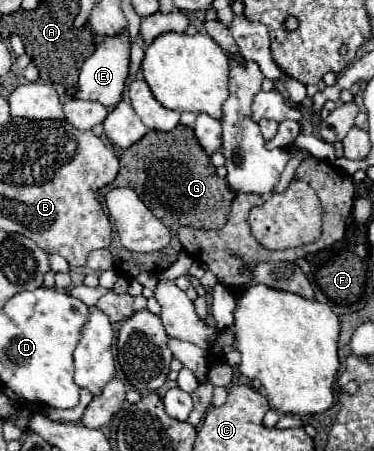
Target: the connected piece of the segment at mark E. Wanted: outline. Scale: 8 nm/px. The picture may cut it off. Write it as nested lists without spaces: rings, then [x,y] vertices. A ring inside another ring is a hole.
[[[121,33],[117,37],[105,37],[103,43],[95,49],[95,53],[83,63],[77,85],[73,93],[67,95],[67,99],[93,99],[93,101],[97,99],[107,109],[115,107],[121,101],[125,79],[129,75],[129,47],[131,43],[129,43],[127,33]]]

